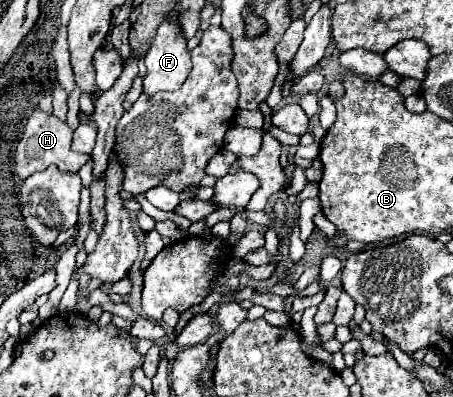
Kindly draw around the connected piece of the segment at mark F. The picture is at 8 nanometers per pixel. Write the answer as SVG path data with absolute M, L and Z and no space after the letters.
M160 24L154 44L146 54L148 76L144 78L144 92L156 94L160 90L176 90L190 74L192 60L184 36L176 32L176 24Z

